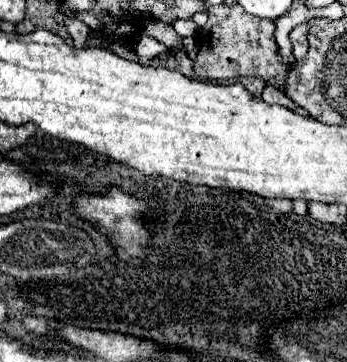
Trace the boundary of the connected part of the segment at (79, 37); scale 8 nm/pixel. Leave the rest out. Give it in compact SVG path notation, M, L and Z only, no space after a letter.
M67 16L67 18L65 18L65 28L67 28L67 32L71 34L73 44L75 44L77 48L83 48L83 46L85 46L85 40L87 40L87 34L89 34L89 28L83 26L75 16Z

